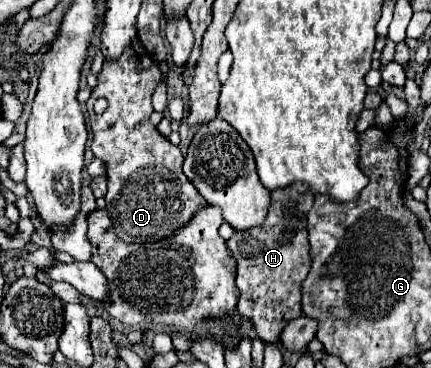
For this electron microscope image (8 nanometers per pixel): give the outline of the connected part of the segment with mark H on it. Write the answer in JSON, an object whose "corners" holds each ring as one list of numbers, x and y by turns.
{"corners":[[295,183,281,191,273,191,269,215,261,223,261,227,257,225,249,231,235,233,227,241,227,247,237,261,237,289,241,291,241,299,237,305,239,315,253,325,257,337,263,339,265,343,277,343,283,327,291,319,297,319,301,315,301,283,311,267,309,241,307,241,307,211,311,209,311,205,313,205,313,195,309,195,309,189,301,183]]}

